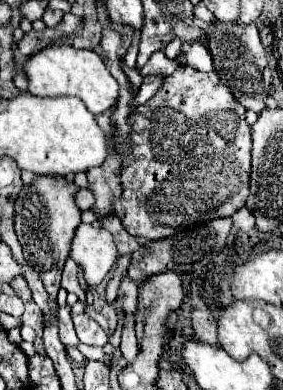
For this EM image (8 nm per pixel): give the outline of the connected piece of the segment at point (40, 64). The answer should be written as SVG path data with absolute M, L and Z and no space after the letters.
M69 44L45 48L29 58L25 64L25 74L29 76L29 94L43 98L77 96L85 102L87 110L93 114L103 114L115 106L119 98L119 84L107 70L105 62L93 50L75 50Z

